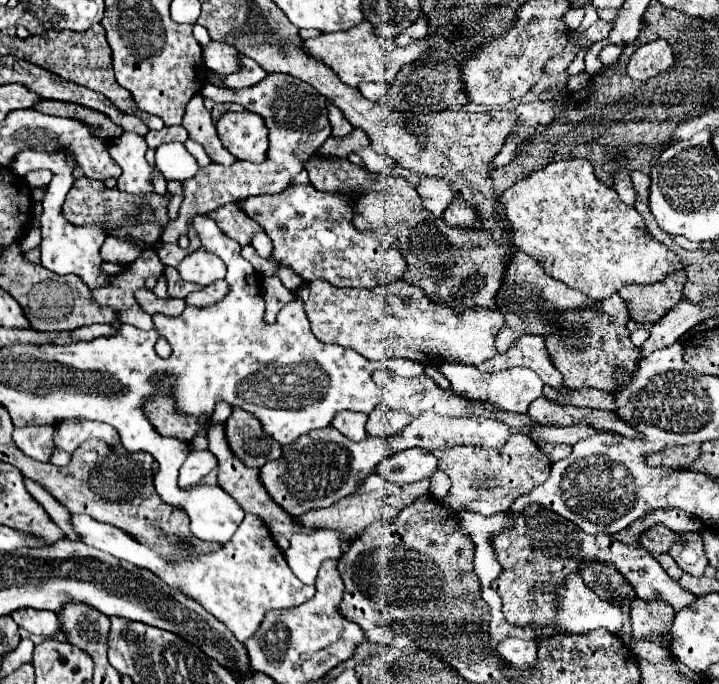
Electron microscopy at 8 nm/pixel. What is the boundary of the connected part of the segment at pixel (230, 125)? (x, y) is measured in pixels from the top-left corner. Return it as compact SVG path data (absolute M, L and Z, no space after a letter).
M227 112L217 120L217 134L223 146L239 160L261 162L267 152L267 126L259 114Z

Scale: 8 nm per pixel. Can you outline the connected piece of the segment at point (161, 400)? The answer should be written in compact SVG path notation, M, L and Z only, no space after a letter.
M159 396L155 400L149 400L149 404L145 404L145 414L149 420L153 420L157 432L161 432L163 436L177 436L183 440L191 440L195 432L203 428L207 422L207 416L201 418L177 416L173 400L169 400L169 396Z

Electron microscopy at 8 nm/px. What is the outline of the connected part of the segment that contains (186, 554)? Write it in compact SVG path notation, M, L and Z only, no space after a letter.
M73 514L71 516L73 528L83 536L83 542L101 550L109 552L111 556L131 562L137 568L145 568L159 576L165 584L171 588L177 588L185 596L193 598L197 604L201 604L211 616L215 616L219 622L223 622L237 640L245 642L253 632L257 632L263 616L281 606L299 606L305 600L309 600L315 594L313 586L303 584L289 568L283 550L277 548L269 526L265 526L265 520L253 514L245 514L243 524L235 532L235 536L223 544L219 550L197 554L195 546L189 540L181 540L177 544L179 560L165 560L161 554L157 554L155 548L149 548L147 544L141 544L139 540L133 540L127 532L121 532L121 528L113 528L111 524L97 522L91 516L85 514Z

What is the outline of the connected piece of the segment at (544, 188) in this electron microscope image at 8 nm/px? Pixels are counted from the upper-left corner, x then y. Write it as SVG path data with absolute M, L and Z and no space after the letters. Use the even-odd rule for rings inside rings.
M573 158L567 162L549 164L543 170L527 176L527 180L507 188L503 192L503 206L515 230L513 244L519 246L525 254L533 256L549 276L565 282L569 288L575 288L593 300L605 300L627 284L653 284L655 280L663 280L669 272L681 270L681 260L673 250L653 240L639 212L633 206L623 204L613 188L593 178L595 174L591 164L583 158ZM593 194L597 194L599 200L589 200Z

